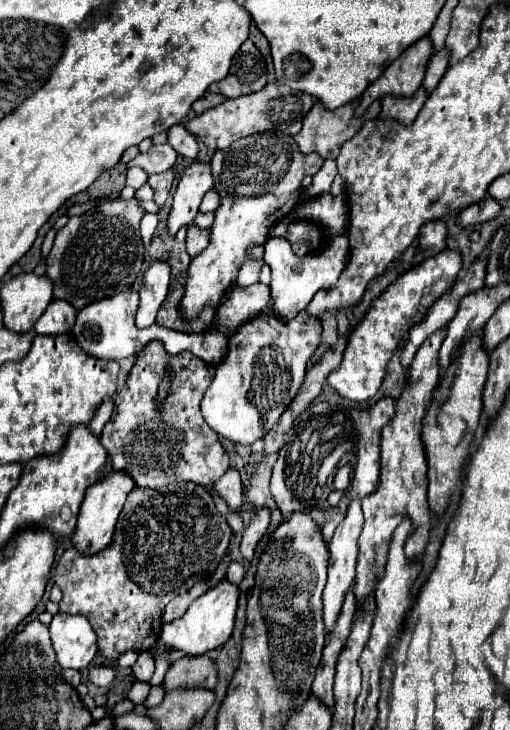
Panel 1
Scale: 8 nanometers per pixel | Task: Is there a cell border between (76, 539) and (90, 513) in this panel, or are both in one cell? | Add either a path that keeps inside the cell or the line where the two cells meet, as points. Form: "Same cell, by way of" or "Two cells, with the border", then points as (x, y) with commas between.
Same cell, by way of (86, 527)

